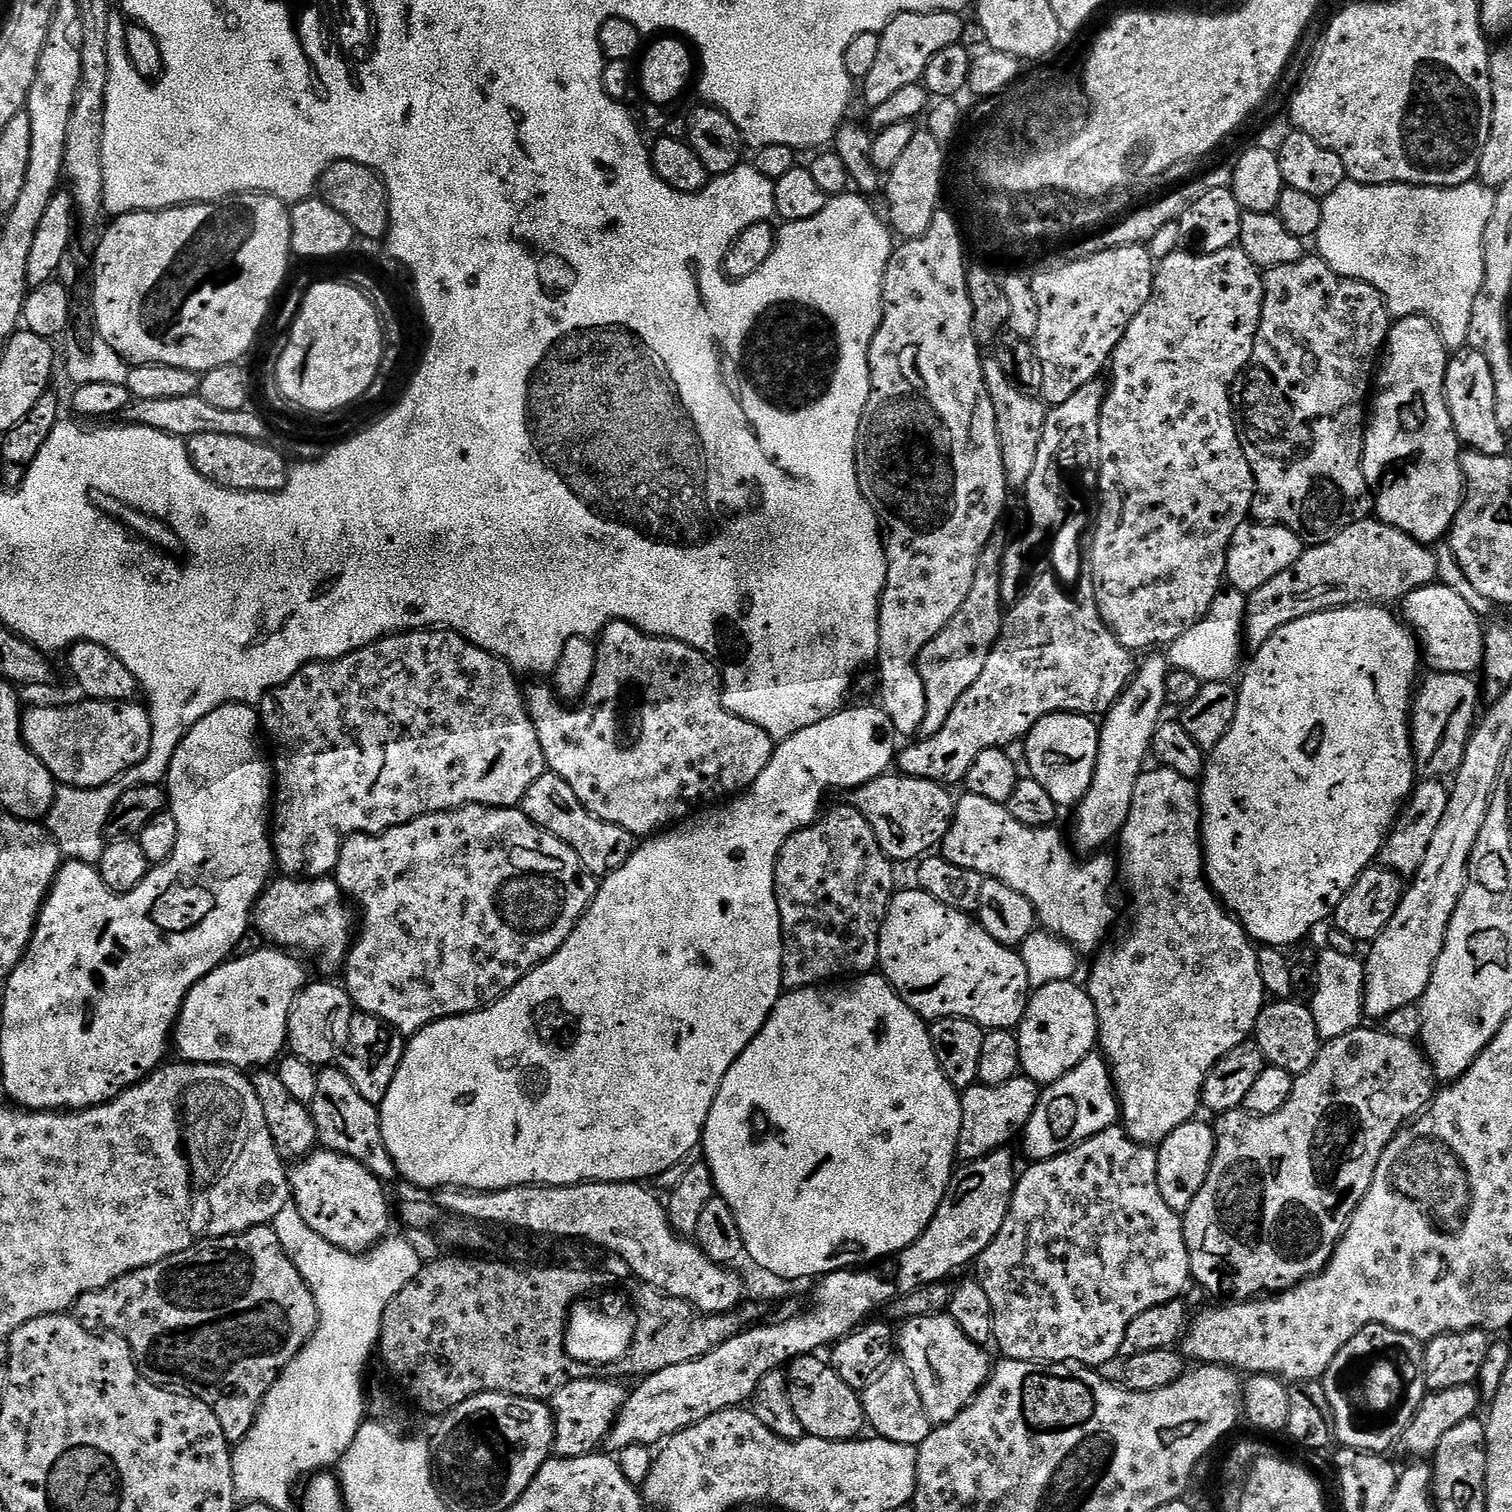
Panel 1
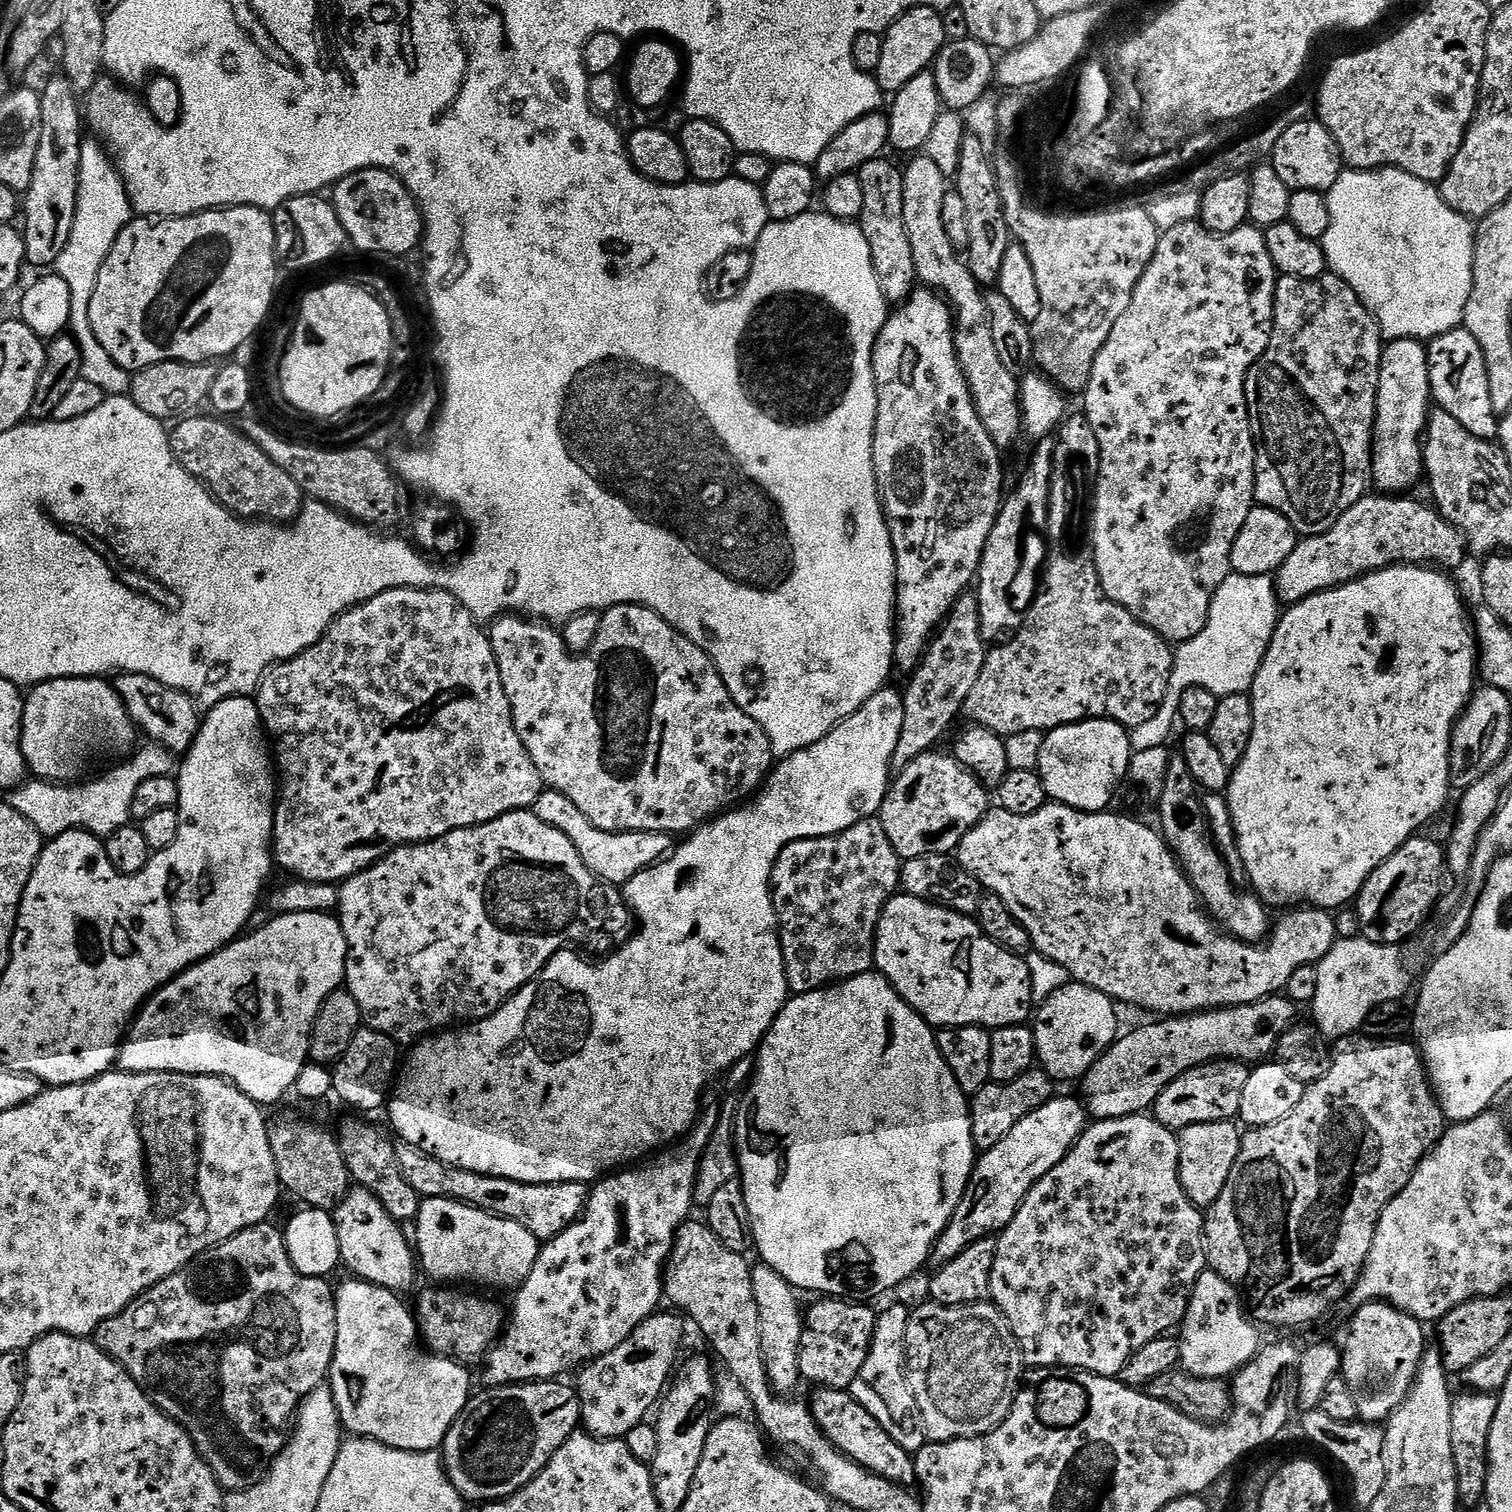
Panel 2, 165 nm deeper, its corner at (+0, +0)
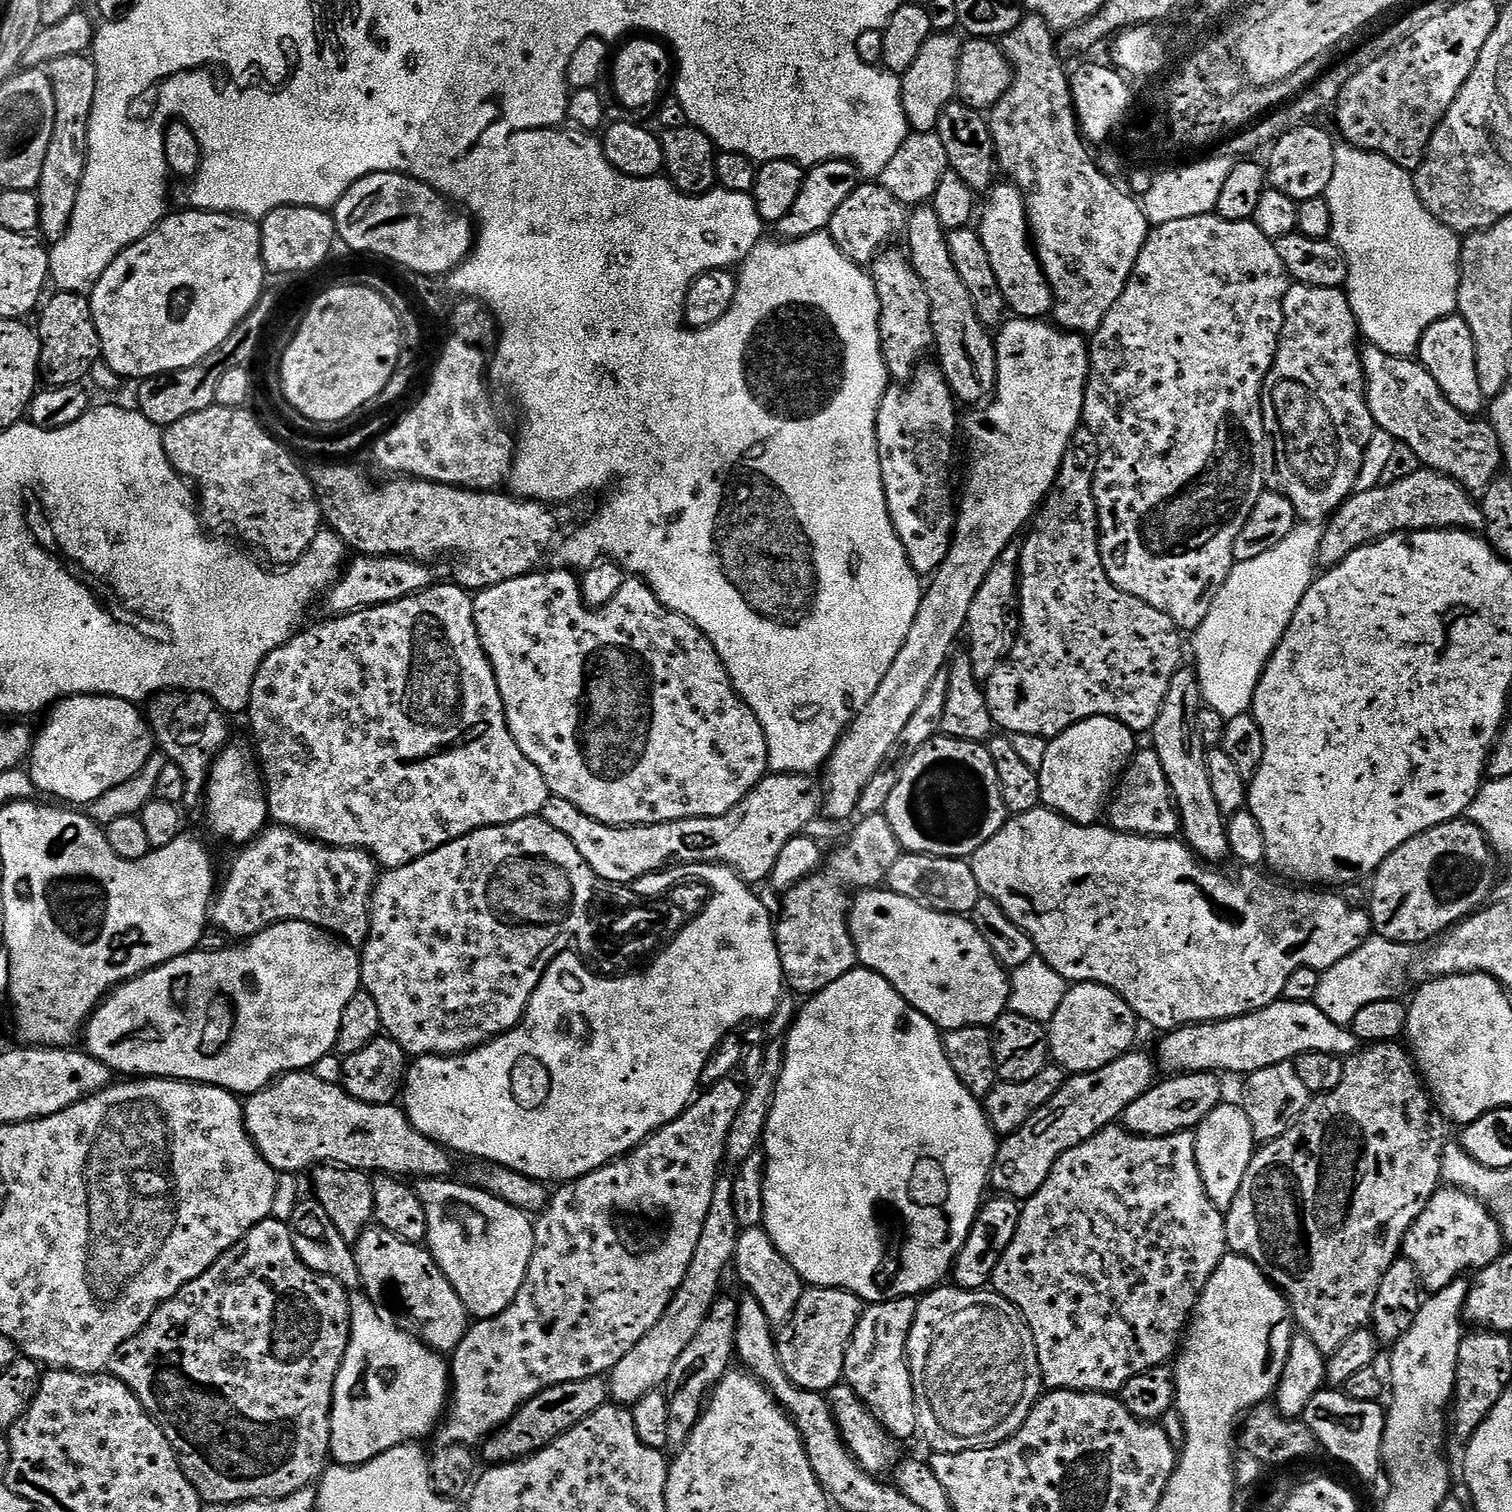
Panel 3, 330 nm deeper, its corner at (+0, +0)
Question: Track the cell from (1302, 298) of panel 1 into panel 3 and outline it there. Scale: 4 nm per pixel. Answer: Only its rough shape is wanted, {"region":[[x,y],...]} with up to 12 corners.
{"region":[[1293,283],[1264,379],[1264,478],[1304,522],[1377,431],[1344,288]]}

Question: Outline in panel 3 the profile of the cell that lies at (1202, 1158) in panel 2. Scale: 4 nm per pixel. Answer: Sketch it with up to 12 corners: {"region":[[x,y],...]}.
{"region":[[1239,1103],[1197,1128],[1202,1186],[1219,1212],[1238,1198],[1258,1147]]}

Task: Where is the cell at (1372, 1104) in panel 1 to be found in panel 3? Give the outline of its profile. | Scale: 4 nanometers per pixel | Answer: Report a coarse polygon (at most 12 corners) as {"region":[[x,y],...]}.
{"region":[[1374,1044],[1224,1217],[1324,1357],[1441,1187],[1446,1121]]}

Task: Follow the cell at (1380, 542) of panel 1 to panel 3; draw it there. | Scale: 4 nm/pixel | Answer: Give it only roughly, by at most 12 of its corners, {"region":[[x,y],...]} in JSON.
{"region":[[1426,467],[1353,492],[1319,563],[1395,532],[1483,533],[1477,497]]}

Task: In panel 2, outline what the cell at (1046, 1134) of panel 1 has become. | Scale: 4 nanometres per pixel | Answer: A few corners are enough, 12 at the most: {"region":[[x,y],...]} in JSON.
{"region":[[1287,995],[1119,1037],[1082,1077],[1093,1121],[1139,1116],[1213,1060],[1264,1062]]}

